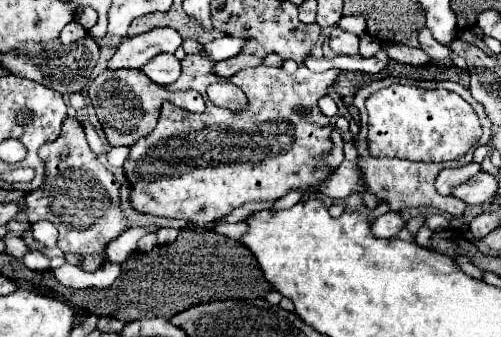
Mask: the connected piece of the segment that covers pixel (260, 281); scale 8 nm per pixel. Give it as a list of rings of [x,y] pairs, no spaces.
[[[200,227],[182,229],[174,243],[160,247],[156,245],[150,253],[134,251],[122,263],[122,275],[106,289],[70,289],[58,283],[52,271],[24,271],[24,277],[32,285],[58,293],[72,307],[80,307],[96,317],[112,317],[118,321],[134,321],[146,317],[170,319],[192,305],[224,299],[264,297],[272,291],[256,259],[242,243]]]

